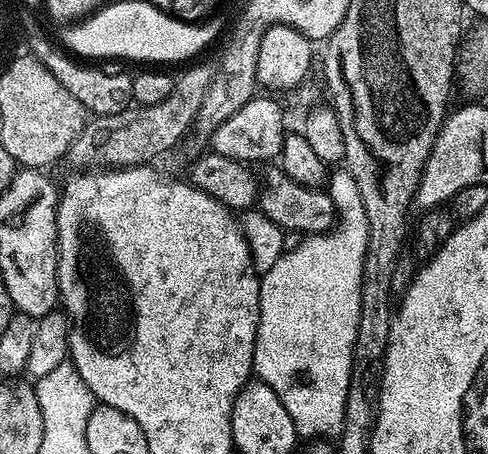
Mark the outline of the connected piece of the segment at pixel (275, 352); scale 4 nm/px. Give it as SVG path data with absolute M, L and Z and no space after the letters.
M336 170L327 177L326 191L336 203L342 223L340 230L329 234L312 234L304 238L292 253L285 253L270 270L260 276L260 321L252 367L255 379L260 380L286 406L286 414L296 427L297 437L332 436L342 430L346 414L346 390L350 390L354 338L358 334L362 266L368 249L368 219L362 206L356 179L346 170Z

